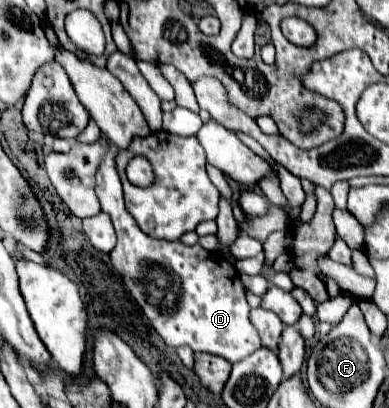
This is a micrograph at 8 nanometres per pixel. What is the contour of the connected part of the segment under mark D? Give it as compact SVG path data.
M103 136L103 140L107 142L107 154L99 162L95 192L101 200L103 212L107 212L111 216L115 232L117 232L117 246L111 252L111 264L121 274L127 290L131 292L135 302L141 306L141 310L149 318L151 326L165 340L165 344L169 344L173 348L187 344L187 346L191 346L193 352L215 354L215 356L229 360L231 364L253 354L257 348L261 348L261 340L259 340L255 326L249 320L251 308L245 300L245 288L241 286L239 272L227 262L225 256L221 256L217 252L207 252L199 244L187 246L179 240L177 242L163 242L163 240L151 238L145 232L141 232L135 218L131 218L131 214L125 208L123 188L121 188L121 180L119 180L117 166L115 166L115 156L117 156L119 148L113 142L109 142L105 136Z

